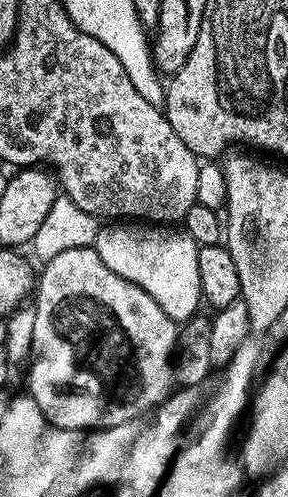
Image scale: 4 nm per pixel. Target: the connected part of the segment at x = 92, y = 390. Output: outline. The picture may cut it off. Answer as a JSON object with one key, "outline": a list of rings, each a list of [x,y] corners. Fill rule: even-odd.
{"outline":[[[93,247],[63,250],[42,268],[33,297],[35,318],[29,393],[47,418],[67,429],[102,430],[145,418],[158,409],[177,385],[175,359],[179,329],[176,322],[157,307],[141,286],[109,271]]]}

